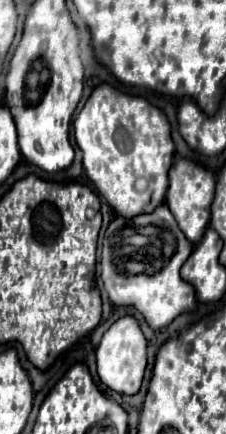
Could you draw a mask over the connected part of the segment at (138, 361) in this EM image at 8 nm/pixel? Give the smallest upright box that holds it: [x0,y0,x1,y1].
[96,316,146,394]

